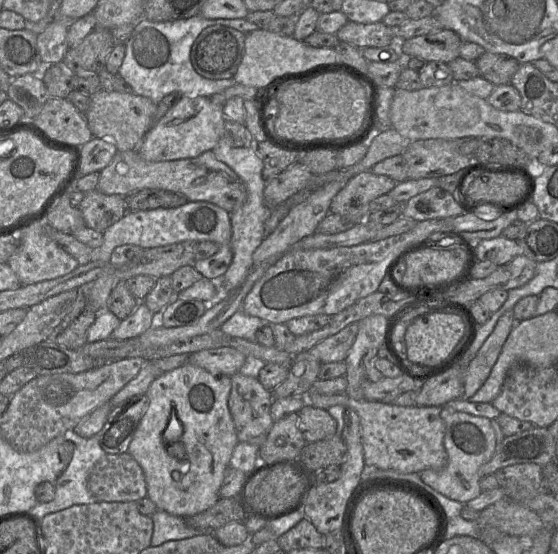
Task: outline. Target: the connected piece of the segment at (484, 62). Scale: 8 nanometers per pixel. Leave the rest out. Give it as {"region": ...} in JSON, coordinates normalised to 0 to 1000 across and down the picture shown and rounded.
{"region":[[[869,92],[853,110],[860,137],[892,155],[912,152],[919,135],[932,121],[932,114],[907,97]]]}

